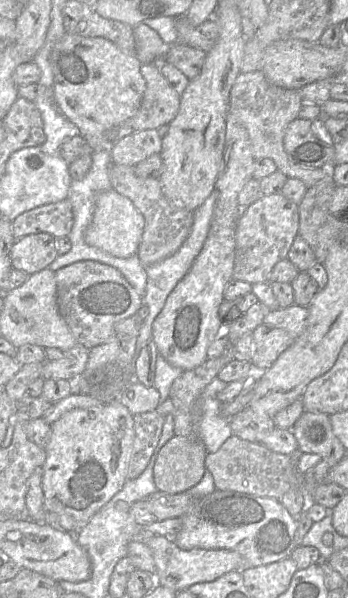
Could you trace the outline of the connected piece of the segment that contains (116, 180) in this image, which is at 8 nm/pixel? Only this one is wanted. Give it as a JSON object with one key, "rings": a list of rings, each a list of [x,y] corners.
{"rings":[[[112,164],[110,167],[109,177],[112,184],[112,188],[119,194],[130,199],[134,204],[134,206],[137,208],[137,210],[144,217],[144,222],[145,222],[144,229],[138,247],[138,251],[136,253],[142,265],[145,268],[149,267],[153,264],[156,264],[172,256],[175,252],[177,252],[177,250],[181,247],[181,245],[184,243],[184,241],[187,239],[187,237],[190,234],[193,225],[194,212],[186,208],[175,205],[163,194],[161,189],[161,183],[158,178],[138,177],[135,174],[133,166]]]}

